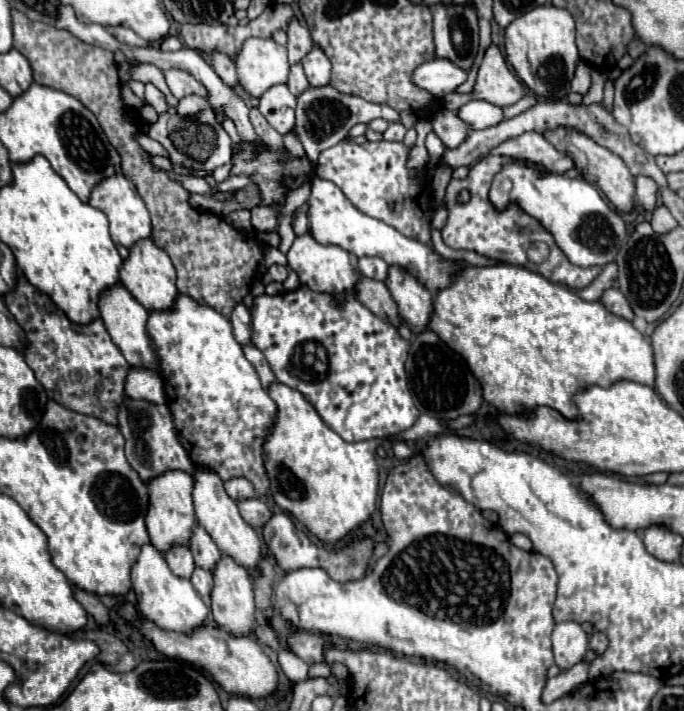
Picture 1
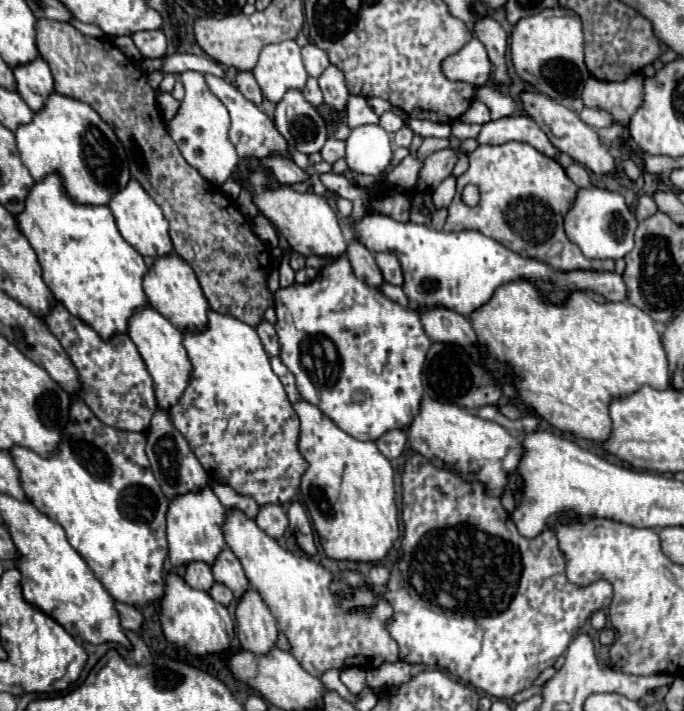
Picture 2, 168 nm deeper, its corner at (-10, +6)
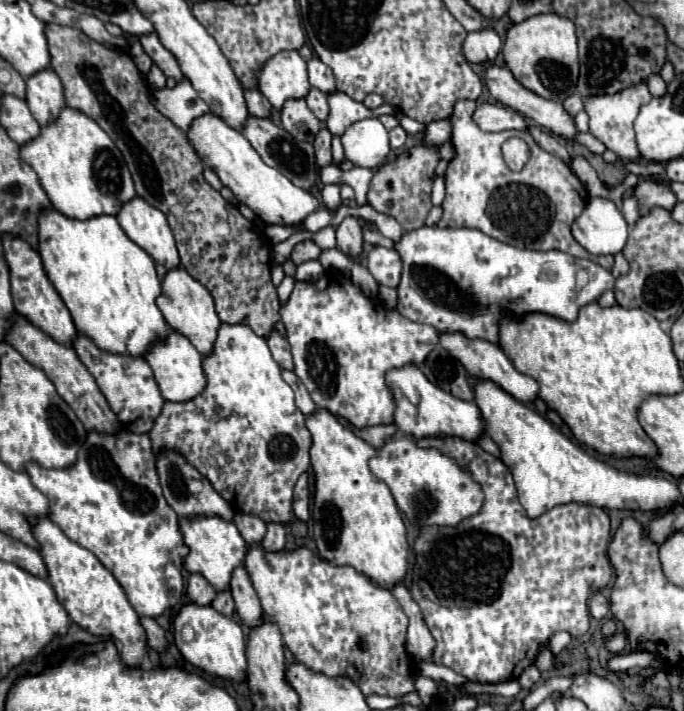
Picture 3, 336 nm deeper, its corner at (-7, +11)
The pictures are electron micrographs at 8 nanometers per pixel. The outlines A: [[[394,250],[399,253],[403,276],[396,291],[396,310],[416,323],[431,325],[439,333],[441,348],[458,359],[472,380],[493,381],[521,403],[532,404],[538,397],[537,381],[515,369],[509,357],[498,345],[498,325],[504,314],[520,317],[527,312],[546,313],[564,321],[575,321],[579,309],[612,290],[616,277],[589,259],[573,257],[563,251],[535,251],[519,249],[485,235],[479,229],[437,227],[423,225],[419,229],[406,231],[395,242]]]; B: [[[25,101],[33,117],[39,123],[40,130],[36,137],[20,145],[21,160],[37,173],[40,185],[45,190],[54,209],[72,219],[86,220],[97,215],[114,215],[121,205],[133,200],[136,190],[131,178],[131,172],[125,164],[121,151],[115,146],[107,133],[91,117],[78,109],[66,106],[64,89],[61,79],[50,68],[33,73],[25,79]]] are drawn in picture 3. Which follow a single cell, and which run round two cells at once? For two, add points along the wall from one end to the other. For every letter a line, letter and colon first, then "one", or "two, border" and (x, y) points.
A: two, border (439, 334), (441, 332), (459, 331), (471, 338), (483, 338), (497, 344)
B: two, border (65, 105), (58, 112), (57, 116), (47, 124), (40, 126)

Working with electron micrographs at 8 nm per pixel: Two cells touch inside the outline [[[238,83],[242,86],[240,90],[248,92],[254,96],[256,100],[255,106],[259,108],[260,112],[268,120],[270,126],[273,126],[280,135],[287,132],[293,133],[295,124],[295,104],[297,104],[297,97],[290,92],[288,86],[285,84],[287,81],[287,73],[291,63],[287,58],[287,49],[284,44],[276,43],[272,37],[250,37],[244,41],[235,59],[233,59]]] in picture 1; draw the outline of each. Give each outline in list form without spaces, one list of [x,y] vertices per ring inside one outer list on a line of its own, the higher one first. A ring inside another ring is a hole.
[[[250,37],[244,41],[235,59],[233,59],[238,83],[242,86],[240,90],[254,96],[259,100],[266,89],[275,84],[283,84],[287,81],[287,73],[291,63],[287,58],[287,49],[284,44],[276,43],[272,37]]]
[[[283,83],[266,89],[255,106],[262,112],[270,126],[283,135],[287,132],[293,133],[295,104],[297,104],[297,97]]]

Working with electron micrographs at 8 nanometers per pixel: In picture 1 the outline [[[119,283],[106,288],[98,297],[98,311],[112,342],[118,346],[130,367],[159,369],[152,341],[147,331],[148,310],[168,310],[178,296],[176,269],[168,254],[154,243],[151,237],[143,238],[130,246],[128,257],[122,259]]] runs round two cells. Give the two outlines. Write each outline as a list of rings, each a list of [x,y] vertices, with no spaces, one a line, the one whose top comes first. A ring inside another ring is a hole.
[[[151,237],[143,238],[130,246],[128,257],[122,259],[119,268],[119,283],[129,290],[130,294],[146,308],[146,310],[168,310],[178,296],[176,287],[176,269],[168,254],[154,243]]]
[[[116,283],[102,291],[98,297],[98,311],[112,342],[118,346],[130,367],[143,367],[159,369],[159,358],[156,356],[152,341],[147,331],[148,312],[129,290],[121,283]]]

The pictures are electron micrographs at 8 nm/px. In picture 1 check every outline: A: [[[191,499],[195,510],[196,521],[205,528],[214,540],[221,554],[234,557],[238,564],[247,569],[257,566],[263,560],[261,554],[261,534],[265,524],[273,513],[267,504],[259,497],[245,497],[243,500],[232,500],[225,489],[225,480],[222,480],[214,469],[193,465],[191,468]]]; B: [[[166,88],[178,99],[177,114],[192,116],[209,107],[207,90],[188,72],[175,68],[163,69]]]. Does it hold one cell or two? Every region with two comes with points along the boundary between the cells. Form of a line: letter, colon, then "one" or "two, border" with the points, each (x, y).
A: two, border (236, 501), (235, 505), (239, 515), (258, 530)
B: two, border (206, 97), (198, 92), (194, 92), (185, 95), (179, 101)

